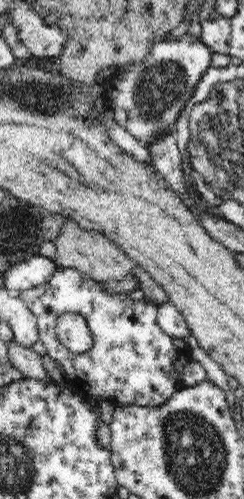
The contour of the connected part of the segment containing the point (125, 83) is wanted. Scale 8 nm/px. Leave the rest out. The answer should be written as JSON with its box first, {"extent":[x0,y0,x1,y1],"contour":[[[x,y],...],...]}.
{"extent":[102,33,212,141],"contour":[[[186,33],[178,40],[164,38],[152,45],[142,63],[135,63],[119,72],[112,80],[102,83],[105,92],[106,105],[112,109],[112,118],[121,125],[130,135],[134,135],[137,141],[155,141],[162,138],[164,134],[175,133],[175,121],[184,110],[186,103],[192,99],[194,88],[202,79],[202,75],[212,65],[212,50],[200,42],[200,37],[194,37]]]}

